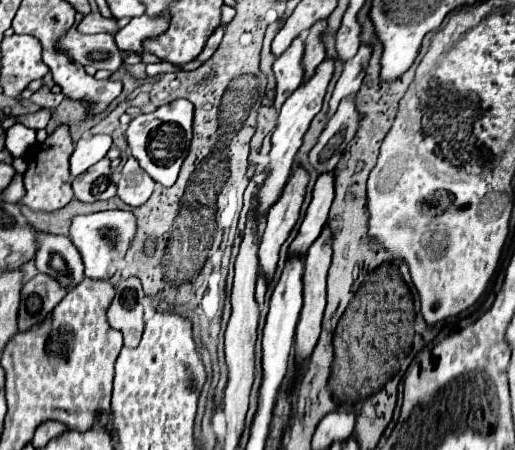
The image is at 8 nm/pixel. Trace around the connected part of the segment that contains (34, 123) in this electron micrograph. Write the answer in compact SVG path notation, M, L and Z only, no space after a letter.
M42 109L42 111L32 113L32 115L22 115L20 119L22 119L22 123L28 125L30 129L36 129L36 131L38 131L38 129L44 129L46 123L50 121L50 111L48 111L48 109Z

